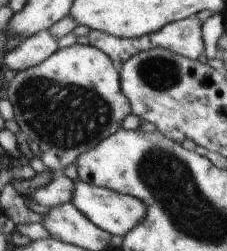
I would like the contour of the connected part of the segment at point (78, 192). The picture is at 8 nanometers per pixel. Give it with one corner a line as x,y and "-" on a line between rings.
78,179
69,182
68,188
72,194
69,204
110,235
126,235
146,213
146,206
131,195
94,187

